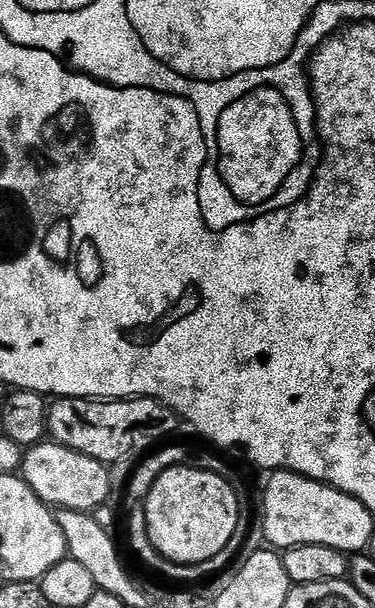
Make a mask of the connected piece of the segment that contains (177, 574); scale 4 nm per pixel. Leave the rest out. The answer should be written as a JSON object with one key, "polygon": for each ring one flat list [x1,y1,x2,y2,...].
{"polygon":[[166,447,163,451,158,451,155,455,150,455,138,468,134,471,134,476,130,479,130,484,126,487,126,495,131,499,130,503,130,520,126,523,126,531,130,534,130,547,134,550,134,555,146,567,151,567,158,575,163,575,166,579,171,579,174,585,194,585,197,579,206,579,209,575,214,575,217,571,222,571,230,563,229,550,216,553,216,557,212,557,203,563,173,563,171,559,166,559,156,550,150,540,150,534,146,532,146,494,152,489,152,485,158,479,162,472,167,471,169,467,176,467,187,462,186,451,182,447]]}

